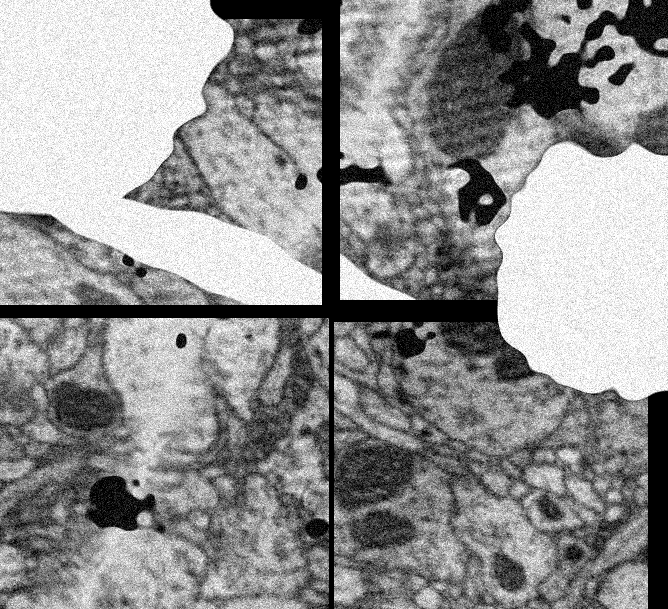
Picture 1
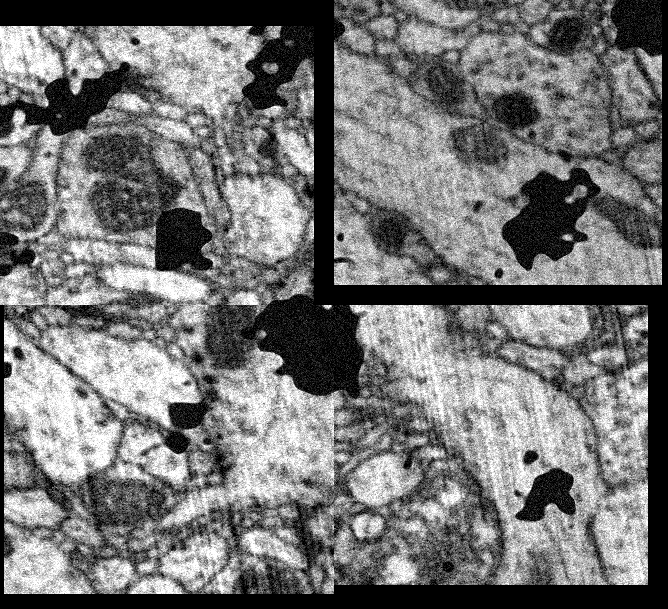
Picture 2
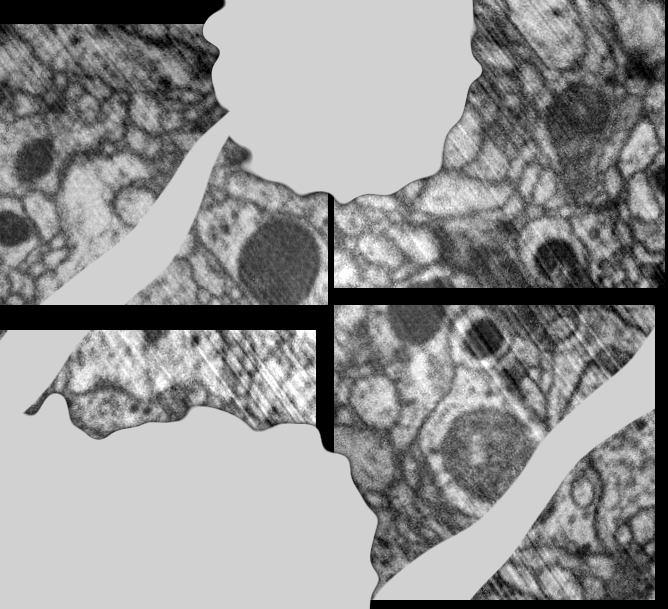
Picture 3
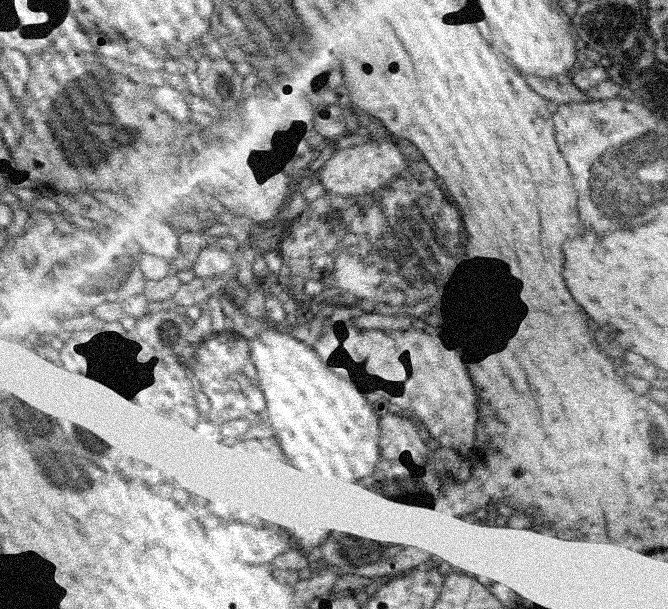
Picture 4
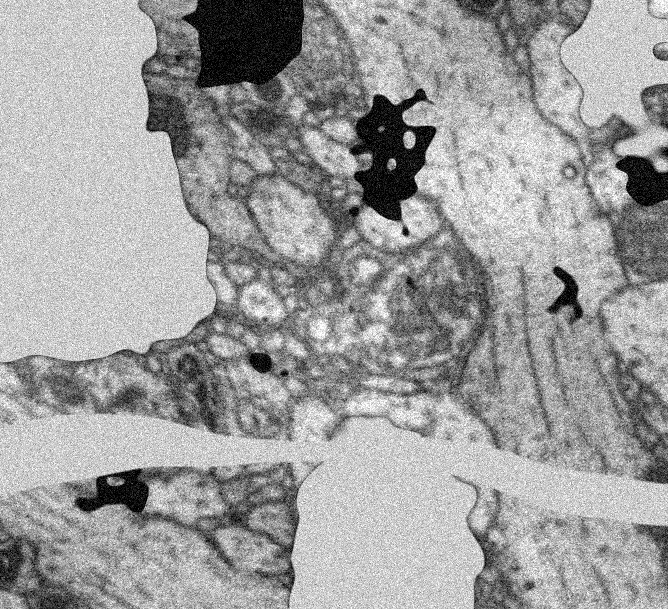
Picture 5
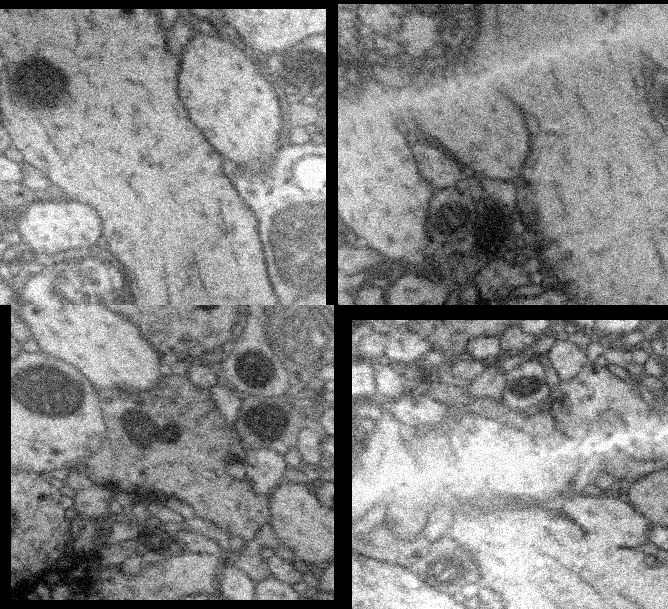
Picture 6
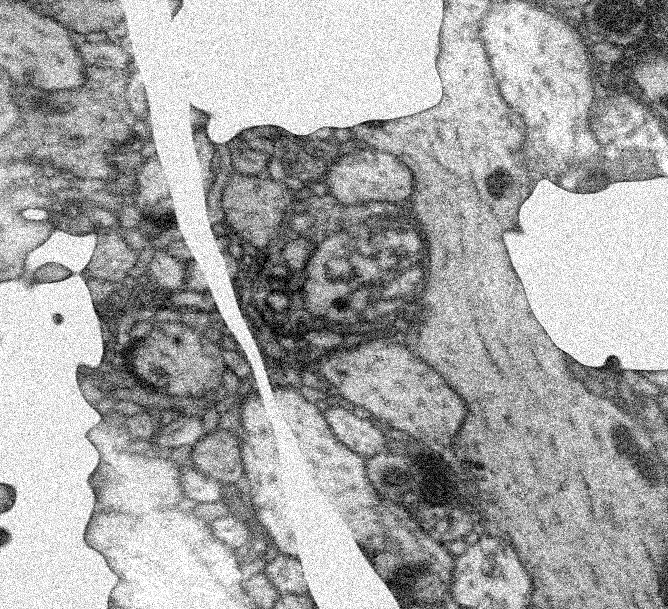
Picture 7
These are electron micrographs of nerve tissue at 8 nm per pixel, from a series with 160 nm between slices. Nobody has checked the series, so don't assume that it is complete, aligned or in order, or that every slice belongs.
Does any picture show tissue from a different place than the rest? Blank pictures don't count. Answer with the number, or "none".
3

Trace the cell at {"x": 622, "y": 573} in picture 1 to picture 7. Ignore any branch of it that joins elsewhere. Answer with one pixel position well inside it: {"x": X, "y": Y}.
{"x": 370, "y": 175}

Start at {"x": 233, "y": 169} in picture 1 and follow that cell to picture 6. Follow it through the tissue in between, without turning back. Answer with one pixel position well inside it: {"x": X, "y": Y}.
{"x": 378, "y": 190}

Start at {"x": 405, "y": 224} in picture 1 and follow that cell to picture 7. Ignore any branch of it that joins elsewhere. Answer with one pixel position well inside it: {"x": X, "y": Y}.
{"x": 361, "y": 435}

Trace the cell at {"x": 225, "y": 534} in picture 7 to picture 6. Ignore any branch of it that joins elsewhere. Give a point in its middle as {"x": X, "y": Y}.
{"x": 347, "y": 259}

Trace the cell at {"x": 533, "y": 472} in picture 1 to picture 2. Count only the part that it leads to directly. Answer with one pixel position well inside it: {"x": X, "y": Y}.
{"x": 297, "y": 148}

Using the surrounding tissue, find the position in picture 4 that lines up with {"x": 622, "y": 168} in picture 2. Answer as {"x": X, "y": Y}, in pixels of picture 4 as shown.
{"x": 199, "y": 510}

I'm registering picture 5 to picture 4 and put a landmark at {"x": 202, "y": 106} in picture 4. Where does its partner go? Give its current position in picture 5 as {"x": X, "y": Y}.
{"x": 254, "y": 122}

